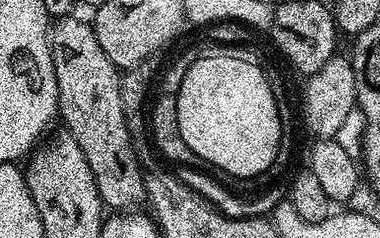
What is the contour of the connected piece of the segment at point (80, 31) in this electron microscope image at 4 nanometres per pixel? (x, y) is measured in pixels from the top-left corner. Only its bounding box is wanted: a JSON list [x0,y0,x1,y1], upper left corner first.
[51,17,147,211]

